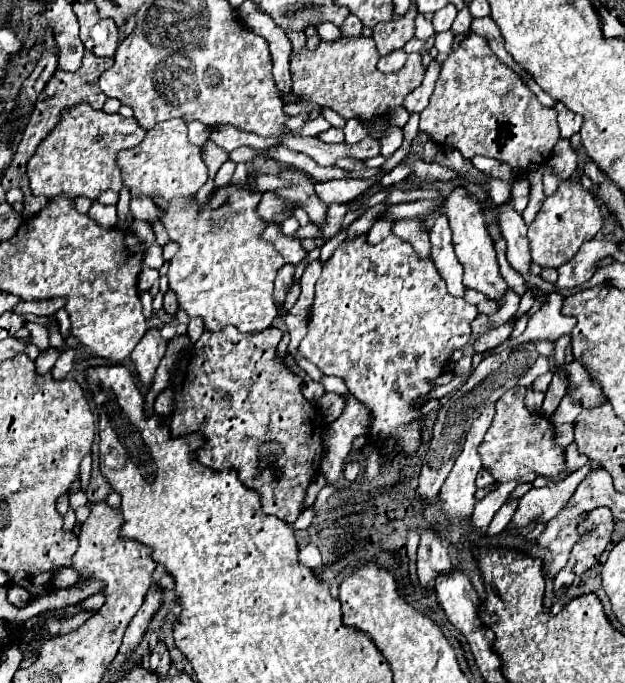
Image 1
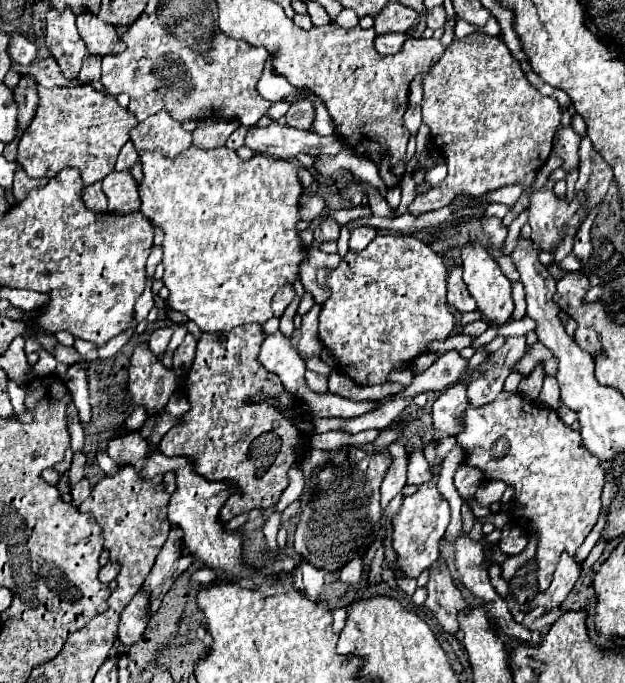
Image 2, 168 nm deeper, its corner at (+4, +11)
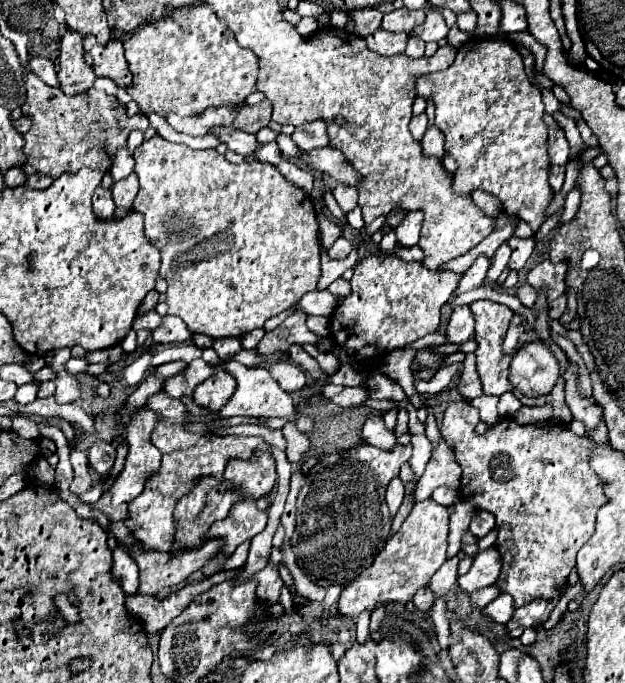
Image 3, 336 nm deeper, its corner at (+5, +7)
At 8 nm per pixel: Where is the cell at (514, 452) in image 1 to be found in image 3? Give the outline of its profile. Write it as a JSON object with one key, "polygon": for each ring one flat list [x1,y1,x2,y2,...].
{"polygon":[[467,400,453,402,445,410,441,436,453,446,457,462,463,468,461,474,461,500,469,502,475,510,487,510,495,516,497,540,495,548,501,554,501,576,495,582,501,594,513,596,513,606,519,608,533,600,549,600,549,608,545,616,537,620,535,628,541,628,551,610,557,606,563,586,567,584,567,576,575,568,575,556,579,548,593,536,595,532,595,516,599,508,605,504,605,492,599,476,589,466,593,442,585,436,573,434,567,426,547,422,545,426,519,426,511,418,501,418,495,426,491,426,483,436,475,434,475,424,479,424,479,410,473,408]]}

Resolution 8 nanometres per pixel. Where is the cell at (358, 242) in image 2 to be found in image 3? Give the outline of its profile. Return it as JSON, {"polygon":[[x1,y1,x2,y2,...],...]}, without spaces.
{"polygon":[[353,250,345,260,333,260,333,258,329,258,323,252,323,256,321,256,321,276,317,280,317,290,327,290,327,286,333,280,341,278,343,272,349,270,349,268,353,268,355,264,357,264,357,250]]}

